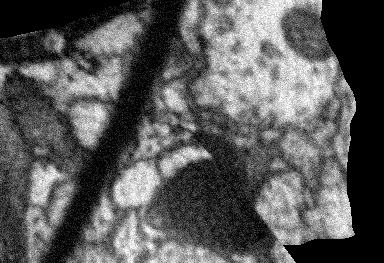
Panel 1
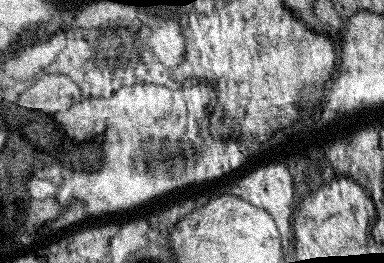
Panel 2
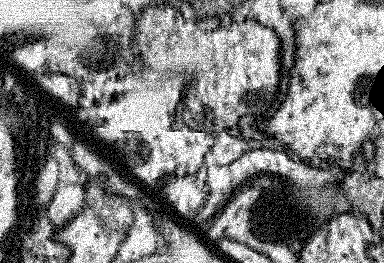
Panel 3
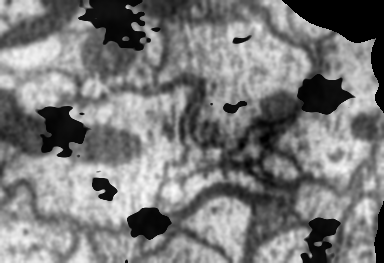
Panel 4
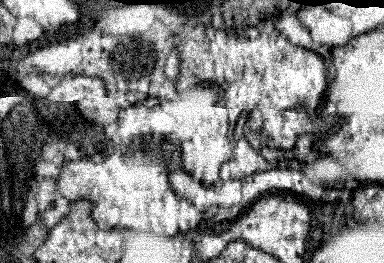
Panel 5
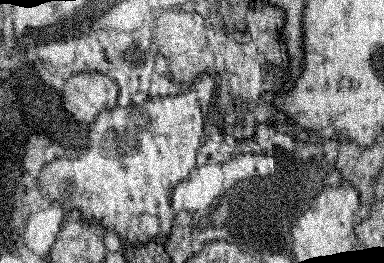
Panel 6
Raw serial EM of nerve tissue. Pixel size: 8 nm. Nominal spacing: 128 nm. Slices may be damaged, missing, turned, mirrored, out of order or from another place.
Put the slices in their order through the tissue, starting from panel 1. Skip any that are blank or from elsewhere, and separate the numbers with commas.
1, 6, 3, 5, 4, 2

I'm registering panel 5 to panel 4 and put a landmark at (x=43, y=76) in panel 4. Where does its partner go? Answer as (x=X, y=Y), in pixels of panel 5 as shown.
(x=67, y=84)

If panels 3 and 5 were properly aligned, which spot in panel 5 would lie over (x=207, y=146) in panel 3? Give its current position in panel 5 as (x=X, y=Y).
(x=224, y=155)

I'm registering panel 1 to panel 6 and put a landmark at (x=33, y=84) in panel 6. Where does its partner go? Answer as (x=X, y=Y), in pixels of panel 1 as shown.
(x=27, y=114)

